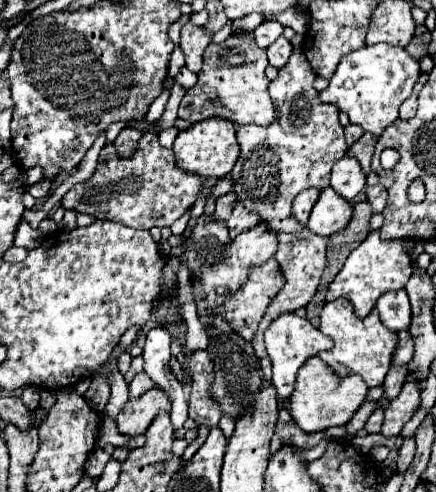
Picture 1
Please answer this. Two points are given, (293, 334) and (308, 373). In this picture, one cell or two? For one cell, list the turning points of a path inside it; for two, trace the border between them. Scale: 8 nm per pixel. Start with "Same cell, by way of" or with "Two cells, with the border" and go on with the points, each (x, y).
Two cells, with the border (288, 401), (289, 396), (293, 393), (294, 390), (294, 385), (296, 382), (297, 372), (299, 371), (299, 368), (311, 356), (317, 355)

